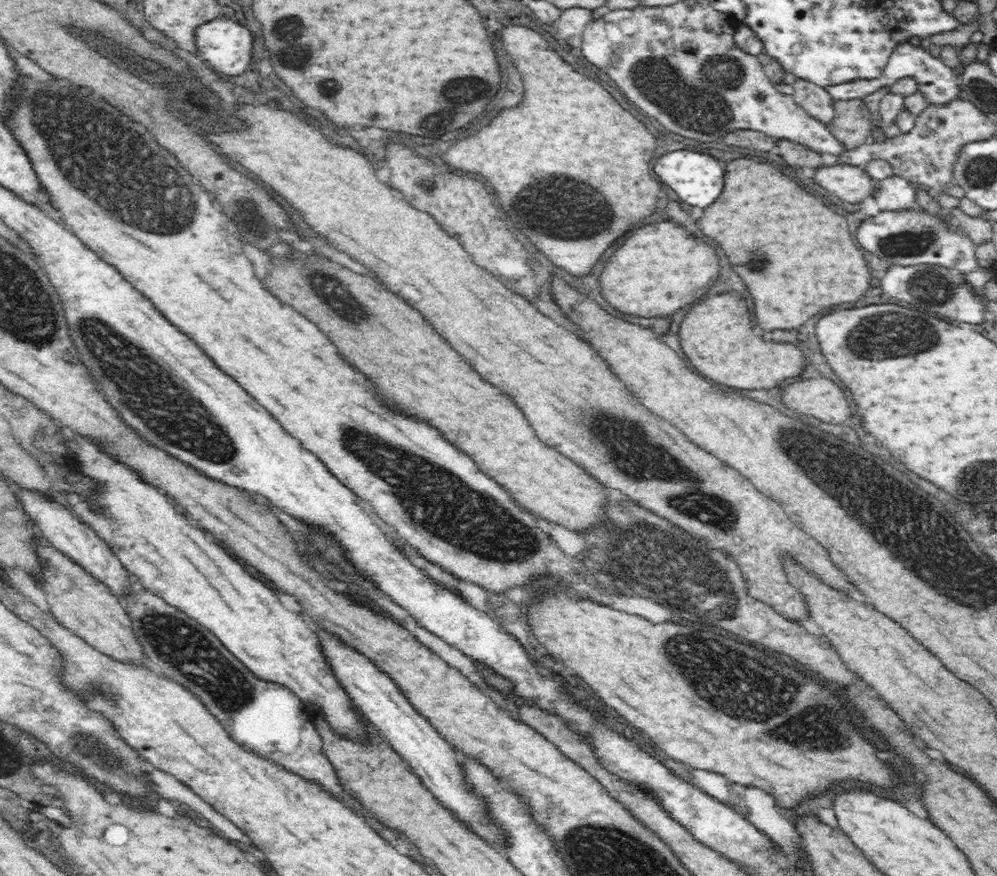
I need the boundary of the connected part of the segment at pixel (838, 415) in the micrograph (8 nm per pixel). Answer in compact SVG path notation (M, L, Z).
M812 378L792 386L784 386L780 404L787 412L818 418L828 424L846 424L852 420L852 406L838 384L826 378Z

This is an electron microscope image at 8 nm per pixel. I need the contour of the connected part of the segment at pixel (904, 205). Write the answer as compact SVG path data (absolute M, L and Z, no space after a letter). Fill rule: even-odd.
M900 175L890 176L878 182L878 190L874 194L880 210L916 209L918 204L915 198L913 183Z

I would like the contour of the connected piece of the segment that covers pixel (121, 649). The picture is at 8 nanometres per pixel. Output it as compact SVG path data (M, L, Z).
M43 538L32 540L39 571L32 574L36 586L44 592L51 614L62 624L98 651L123 661L146 663L144 650L131 629L126 607L103 581L91 575L72 557L53 547Z

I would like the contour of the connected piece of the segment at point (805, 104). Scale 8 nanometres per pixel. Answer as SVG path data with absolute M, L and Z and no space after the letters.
M797 78L791 85L795 104L819 121L827 125L832 123L836 117L836 101L824 87L804 78Z

